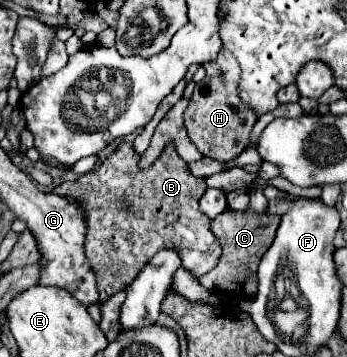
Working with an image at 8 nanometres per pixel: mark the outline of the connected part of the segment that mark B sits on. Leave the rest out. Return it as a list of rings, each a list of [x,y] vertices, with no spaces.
[[[123,141],[95,171],[81,175],[77,181],[63,181],[53,189],[53,193],[61,197],[73,197],[79,209],[85,213],[85,257],[89,259],[97,279],[99,305],[115,295],[125,283],[131,283],[131,279],[143,269],[143,265],[161,249],[171,247],[173,251],[177,251],[183,261],[183,269],[193,273],[197,279],[209,273],[221,257],[221,245],[211,233],[211,219],[207,219],[207,215],[199,211],[199,199],[207,189],[205,179],[197,179],[195,175],[191,175],[189,165],[179,159],[173,143],[167,145],[163,155],[159,155],[159,159],[149,169],[141,169],[139,159],[141,155],[133,149],[133,143]]]

